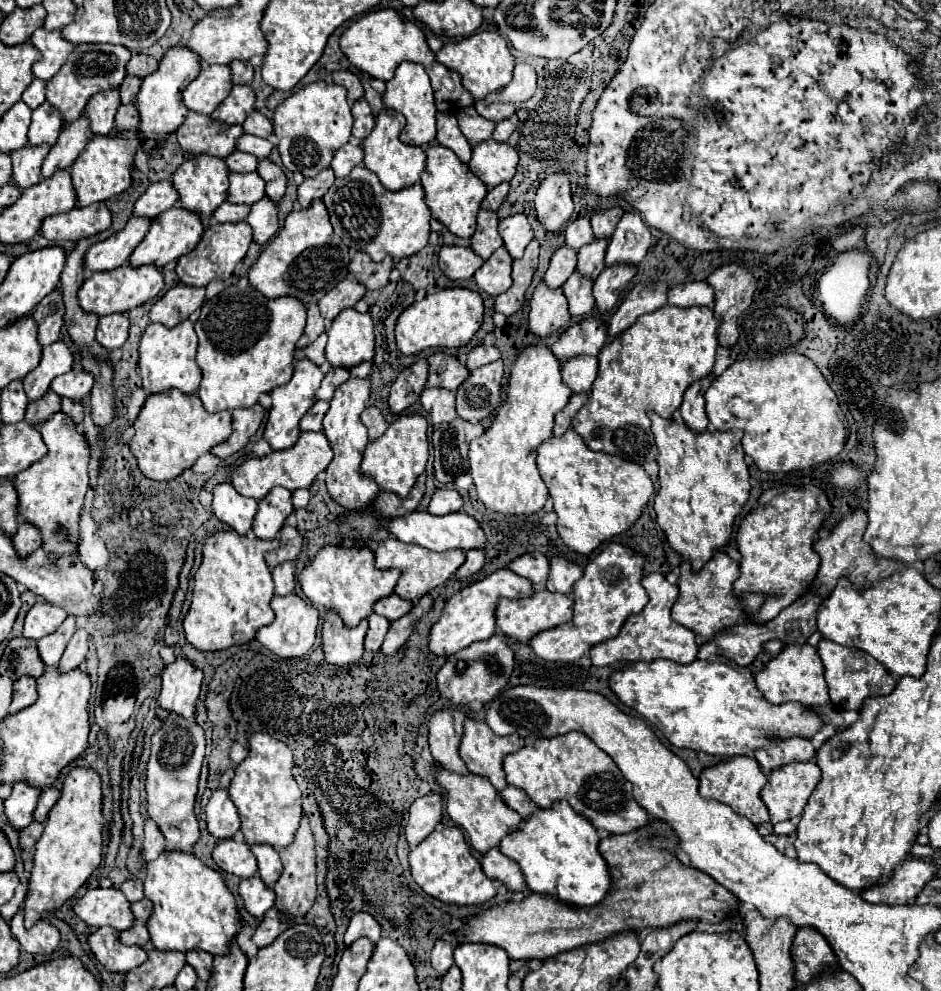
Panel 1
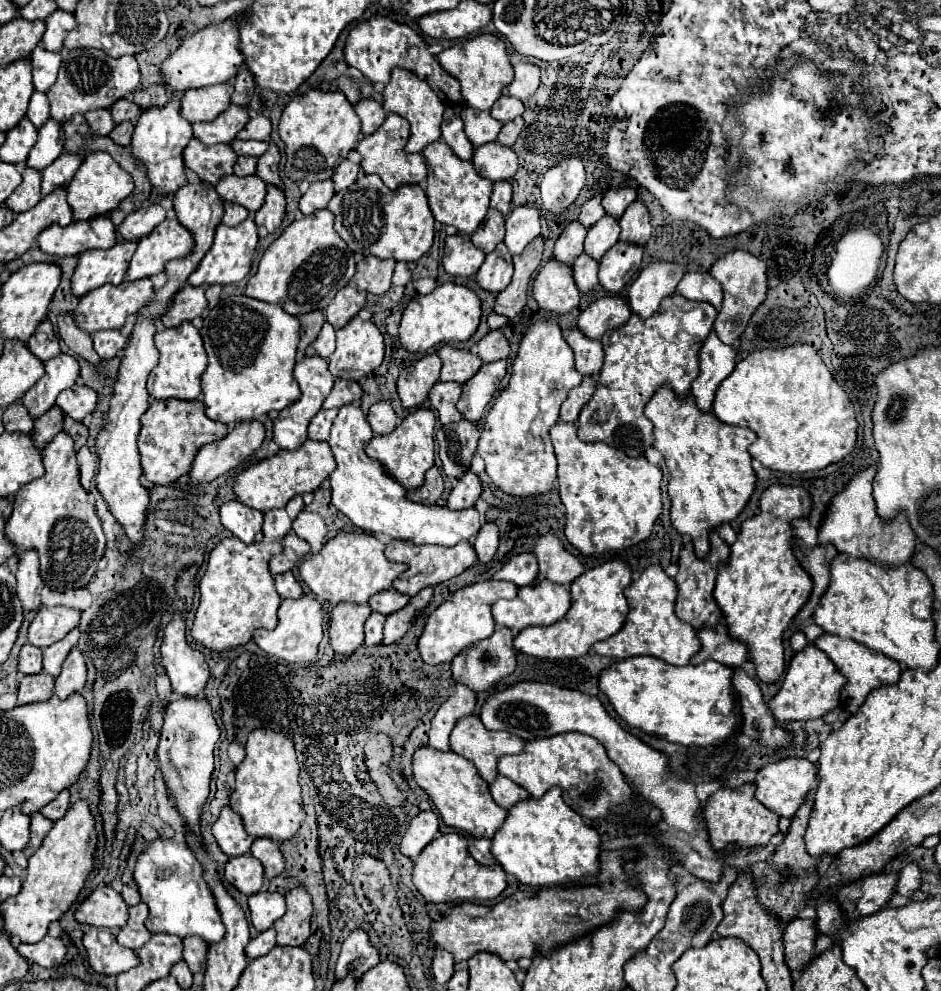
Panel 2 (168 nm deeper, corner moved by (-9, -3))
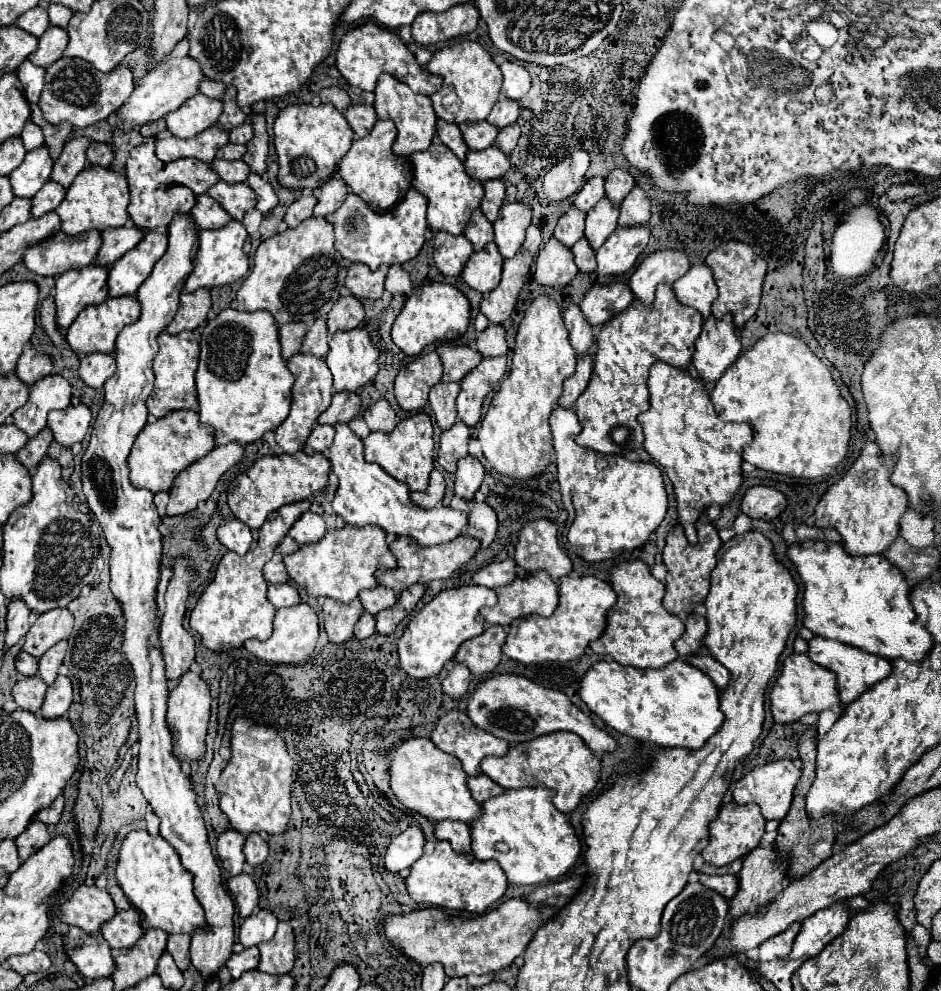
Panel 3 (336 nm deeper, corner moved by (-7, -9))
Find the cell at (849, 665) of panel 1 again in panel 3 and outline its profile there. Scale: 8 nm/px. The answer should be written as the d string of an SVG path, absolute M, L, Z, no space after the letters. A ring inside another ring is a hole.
M813 637L809 641L809 657L817 665L823 665L837 675L839 699L841 699L843 705L853 703L869 687L873 687L875 683L879 683L879 681L883 681L885 677L891 675L891 663L887 659L883 659L879 655L873 655L873 653L867 653L867 651L861 651L857 647L849 647L845 643L833 641L833 639L825 639L825 637Z

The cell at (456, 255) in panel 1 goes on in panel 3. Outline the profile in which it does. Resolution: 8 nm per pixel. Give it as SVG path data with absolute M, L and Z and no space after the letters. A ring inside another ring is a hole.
M437 233L433 247L435 247L433 259L437 269L443 275L451 275L451 277L459 277L469 257L473 255L473 245L465 239L465 235Z

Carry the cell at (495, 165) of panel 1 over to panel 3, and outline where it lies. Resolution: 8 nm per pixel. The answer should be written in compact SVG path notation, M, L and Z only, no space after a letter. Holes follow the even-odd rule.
M495 145L483 151L469 151L465 159L465 171L481 183L501 179L509 171L509 167L509 157Z

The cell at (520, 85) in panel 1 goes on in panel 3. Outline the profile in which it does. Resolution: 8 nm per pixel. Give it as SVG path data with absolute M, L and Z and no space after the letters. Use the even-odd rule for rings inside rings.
M505 61L501 65L503 71L503 87L501 95L507 99L521 99L531 89L531 77L527 69L515 61Z

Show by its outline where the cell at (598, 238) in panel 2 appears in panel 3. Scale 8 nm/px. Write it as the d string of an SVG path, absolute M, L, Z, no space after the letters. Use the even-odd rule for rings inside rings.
M603 199L591 213L587 213L587 225L585 225L585 237L591 245L593 251L597 251L607 237L617 229L617 219L619 219L619 207Z

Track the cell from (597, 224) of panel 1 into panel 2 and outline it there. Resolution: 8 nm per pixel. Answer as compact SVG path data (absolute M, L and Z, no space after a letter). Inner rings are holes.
M611 187L603 193L603 209L615 219L619 219L635 197L637 197L637 191L633 187L617 187L617 189Z

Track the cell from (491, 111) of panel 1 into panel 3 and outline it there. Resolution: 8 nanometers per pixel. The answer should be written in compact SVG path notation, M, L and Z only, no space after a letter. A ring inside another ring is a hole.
M499 99L493 107L493 111L489 113L487 121L499 129L515 123L519 117L519 103L511 101L511 99Z

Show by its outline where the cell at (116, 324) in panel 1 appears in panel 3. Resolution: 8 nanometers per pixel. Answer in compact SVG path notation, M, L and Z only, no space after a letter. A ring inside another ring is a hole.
M89 353L81 357L79 377L93 389L101 389L103 383L115 373L115 355L113 353Z

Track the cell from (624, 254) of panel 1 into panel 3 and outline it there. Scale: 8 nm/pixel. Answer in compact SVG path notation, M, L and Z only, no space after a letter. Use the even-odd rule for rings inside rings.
M635 187L625 201L621 203L621 215L619 215L619 227L637 227L637 225L647 225L651 217L651 205L639 187Z

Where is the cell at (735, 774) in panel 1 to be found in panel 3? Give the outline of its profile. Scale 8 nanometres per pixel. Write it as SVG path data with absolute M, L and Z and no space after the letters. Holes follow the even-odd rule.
M727 803L719 809L719 815L709 823L709 845L703 849L703 859L705 863L723 867L733 863L735 859L739 859L741 855L751 853L757 845L761 835L765 833L765 817L761 815L759 805L755 803L747 803L747 805L739 805L739 803Z

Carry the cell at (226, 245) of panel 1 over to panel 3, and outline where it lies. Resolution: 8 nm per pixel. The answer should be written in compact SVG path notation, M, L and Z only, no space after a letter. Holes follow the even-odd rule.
M229 221L227 227L223 229L213 229L213 231L199 231L199 253L195 257L193 273L189 275L185 283L185 291L197 291L199 287L211 289L211 287L223 287L229 283L239 281L241 277L247 275L249 271L249 257L243 251L243 245L247 241L247 231L243 223L239 221Z

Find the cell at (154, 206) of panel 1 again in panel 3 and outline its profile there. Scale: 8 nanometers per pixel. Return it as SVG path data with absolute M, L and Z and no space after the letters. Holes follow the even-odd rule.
M123 225L117 229L105 229L101 235L103 235L103 245L99 249L95 263L111 265L117 259L121 259L129 249L139 245L139 241L143 239L143 229L139 229L137 225L133 227Z

